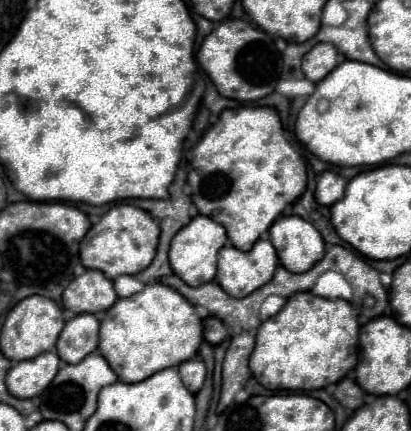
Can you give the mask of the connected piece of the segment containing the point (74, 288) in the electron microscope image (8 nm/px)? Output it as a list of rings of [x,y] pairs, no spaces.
[[[86,270],[82,276],[74,278],[62,294],[64,308],[72,310],[74,314],[94,314],[100,310],[108,310],[116,300],[118,296],[112,280],[108,280],[102,272],[96,270]]]

